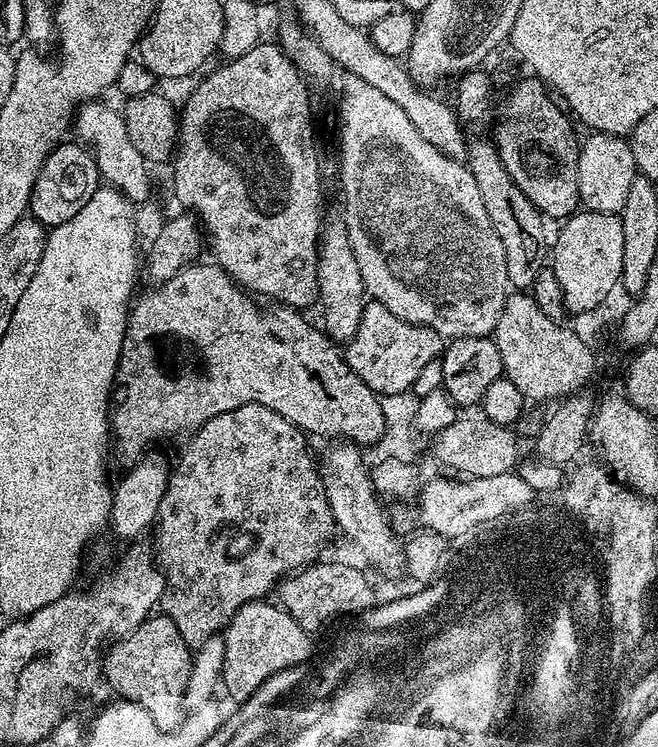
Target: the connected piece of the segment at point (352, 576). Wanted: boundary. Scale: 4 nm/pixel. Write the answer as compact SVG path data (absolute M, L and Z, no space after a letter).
M317 561L307 568L285 577L276 594L285 612L309 632L315 632L322 624L338 614L361 614L377 603L378 598L365 574L350 564Z

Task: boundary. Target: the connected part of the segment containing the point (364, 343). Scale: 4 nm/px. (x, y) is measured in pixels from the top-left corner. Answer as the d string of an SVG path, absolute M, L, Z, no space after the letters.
M375 302L364 305L364 313L358 322L358 330L346 344L346 359L350 370L370 390L381 398L396 396L399 392L408 392L422 368L428 362L440 359L446 347L445 337L439 336L432 328L422 328L411 324L398 314L390 314L386 306Z

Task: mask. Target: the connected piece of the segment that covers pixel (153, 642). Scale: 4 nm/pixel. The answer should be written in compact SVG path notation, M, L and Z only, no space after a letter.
M153 614L129 636L115 641L107 651L102 656L102 676L105 681L108 679L109 686L116 691L115 695L142 706L142 710L154 718L154 726L158 726L158 730L174 730L174 726L184 718L180 691L183 691L184 677L190 678L194 659L190 645L182 638L178 626L174 626L169 616Z

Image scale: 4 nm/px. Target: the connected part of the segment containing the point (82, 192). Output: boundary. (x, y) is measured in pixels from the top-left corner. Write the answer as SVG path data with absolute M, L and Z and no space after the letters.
M61 142L46 158L42 170L32 187L32 197L28 203L31 219L43 224L45 229L57 228L62 222L70 222L86 202L101 187L100 171L94 162L92 153L79 143Z

